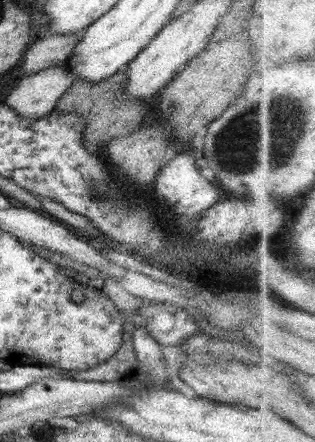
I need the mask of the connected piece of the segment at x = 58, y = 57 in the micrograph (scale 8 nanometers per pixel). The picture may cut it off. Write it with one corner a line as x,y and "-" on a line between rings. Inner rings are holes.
83,33
47,34
46,37
32,43
22,56
21,73
37,73
47,68
65,65
73,55
75,46
80,42

